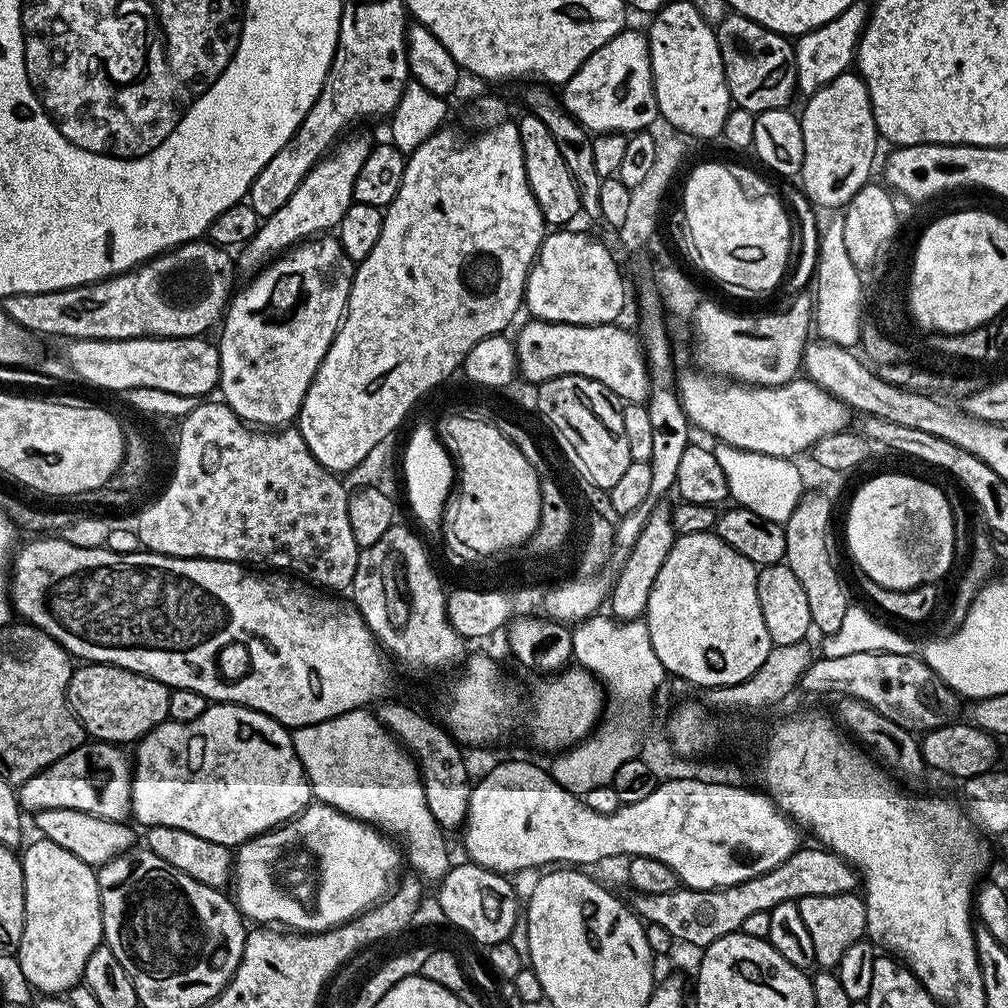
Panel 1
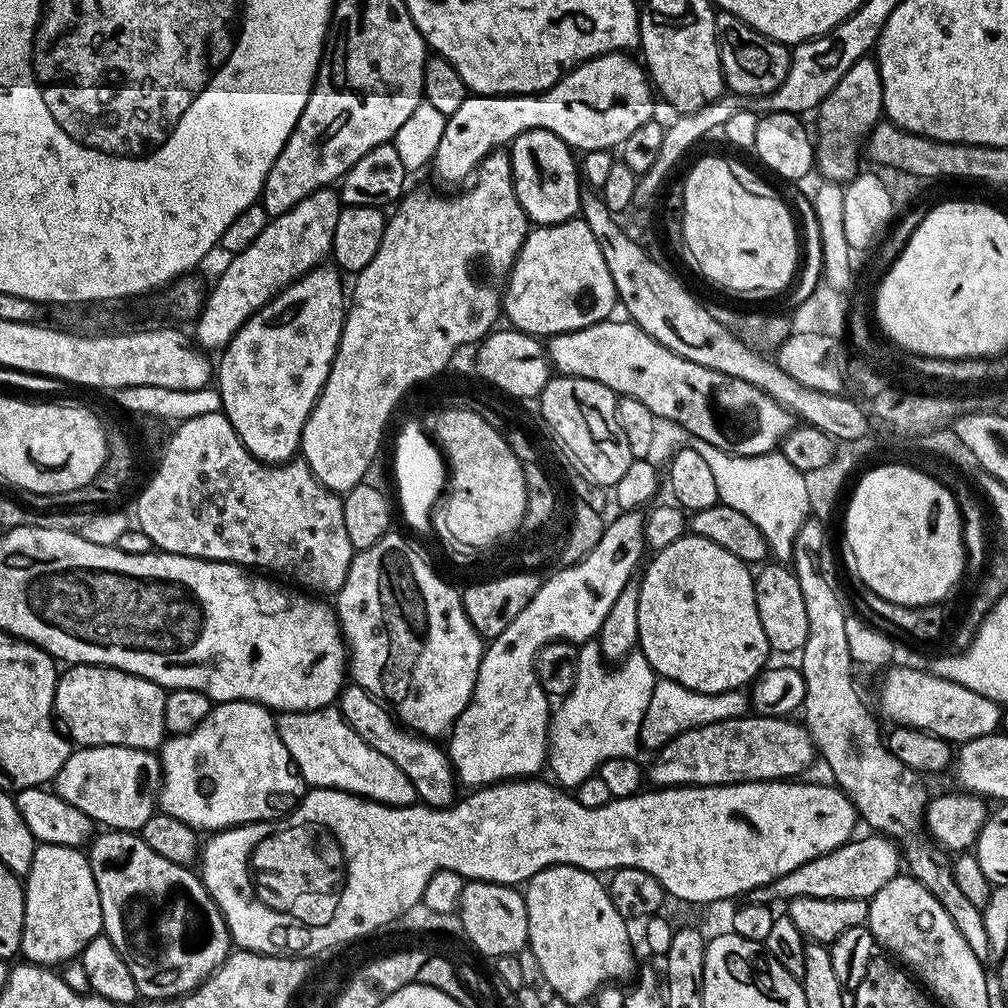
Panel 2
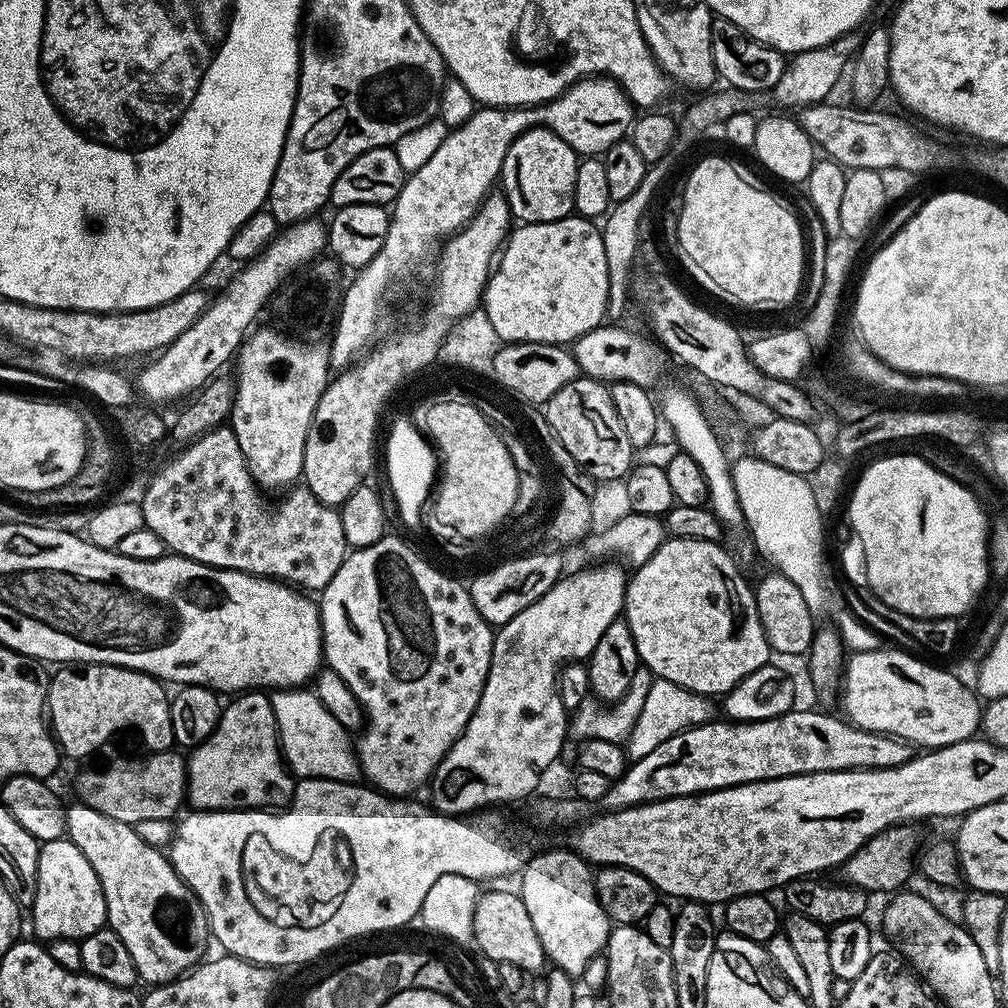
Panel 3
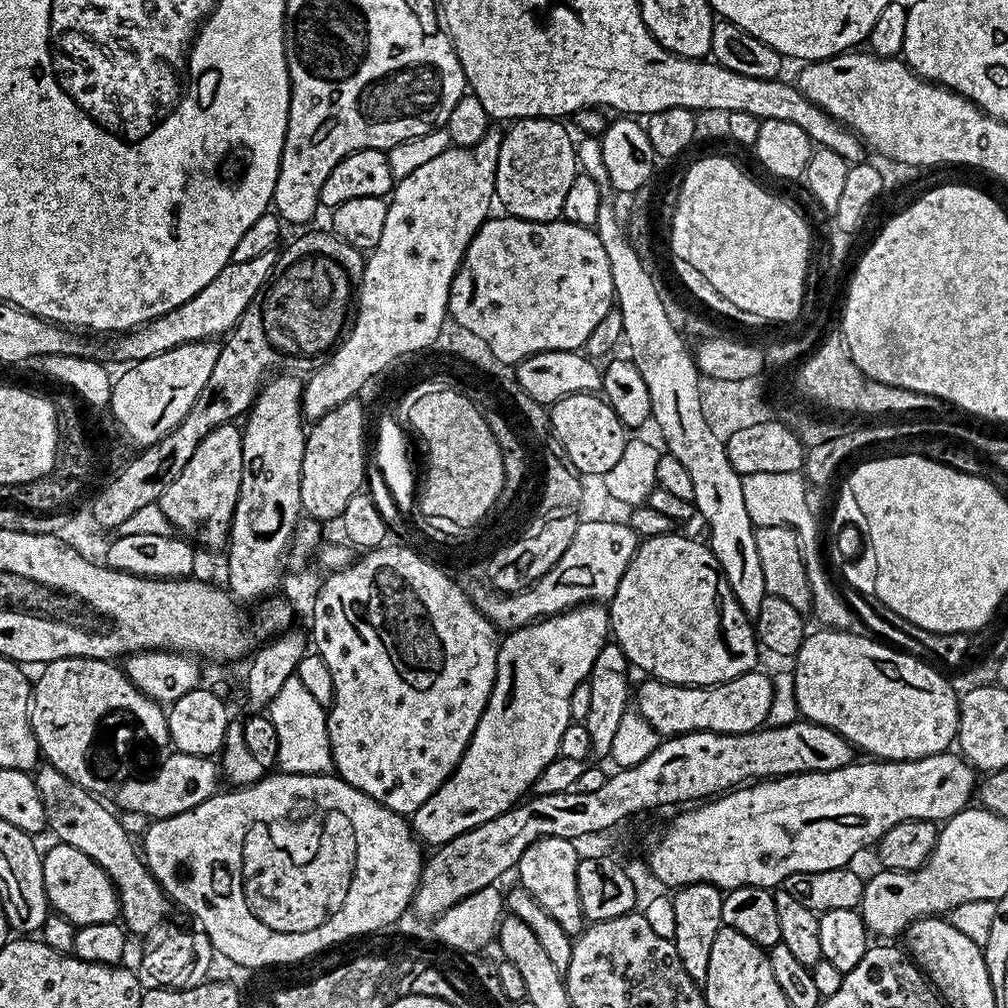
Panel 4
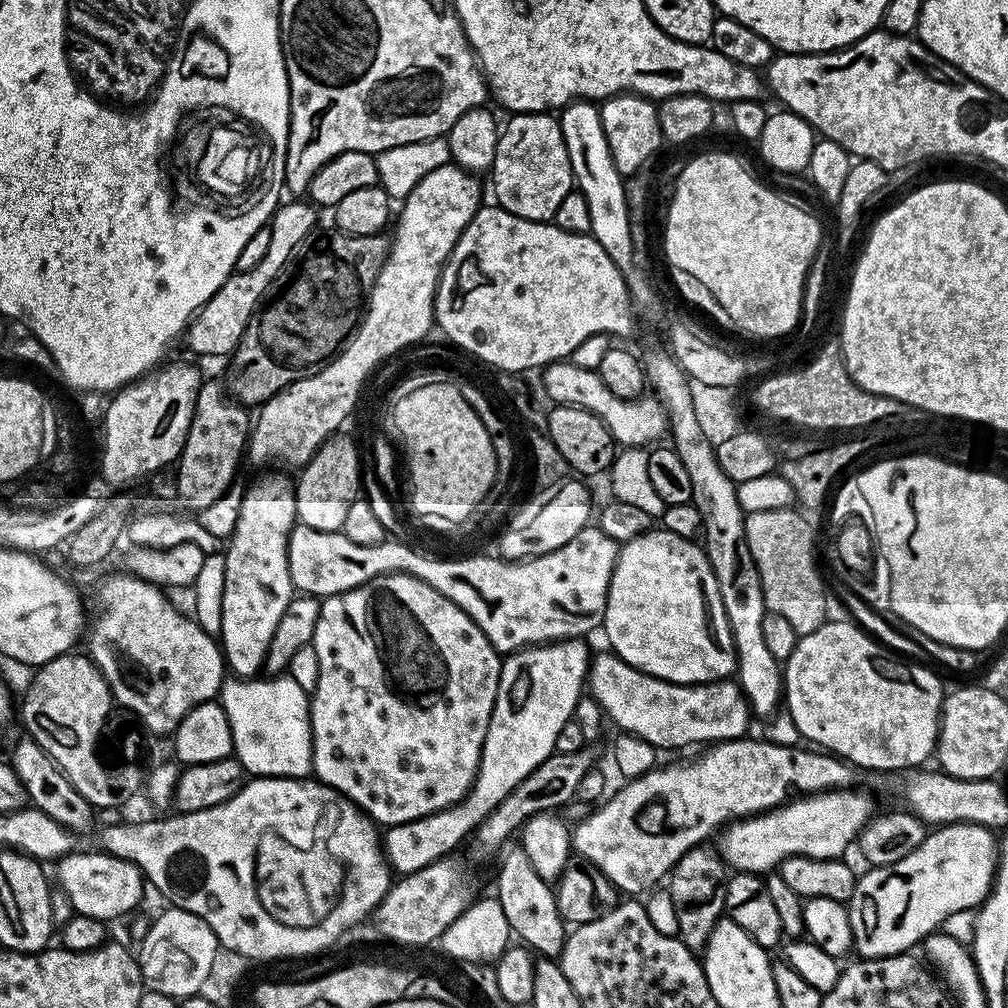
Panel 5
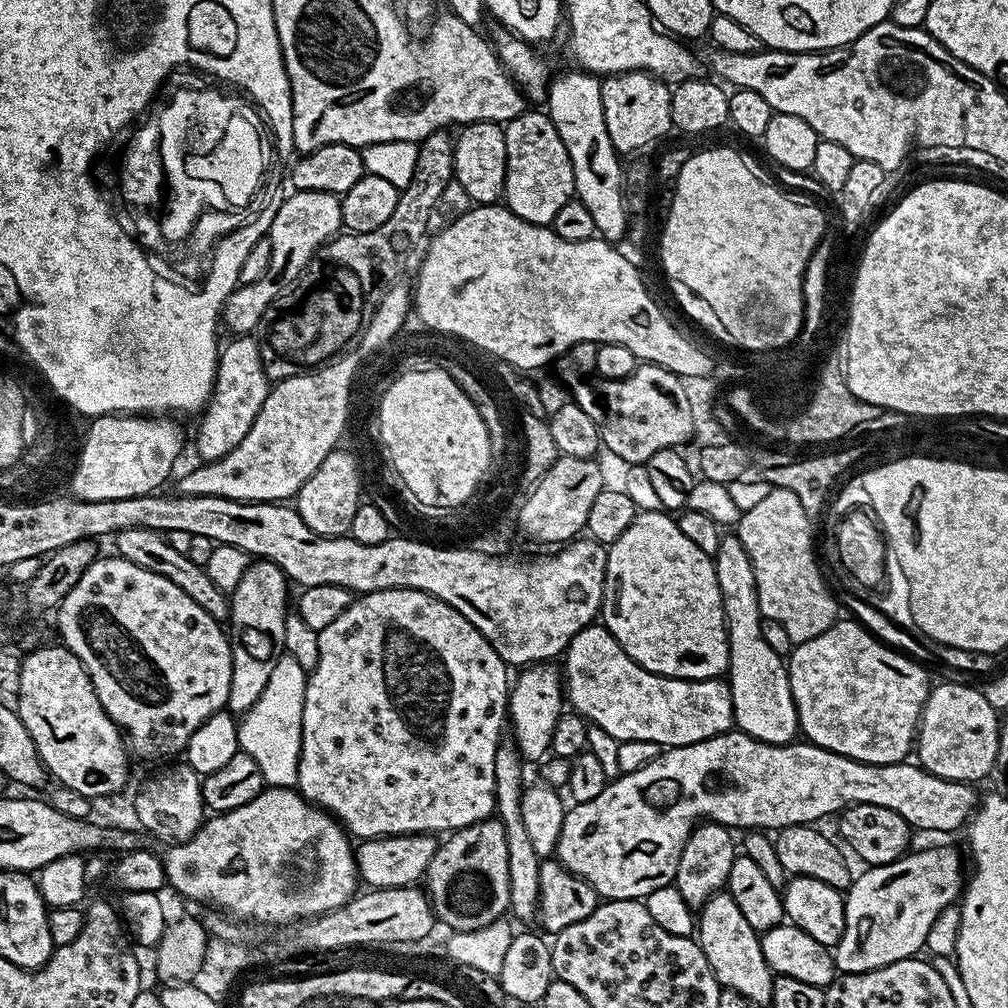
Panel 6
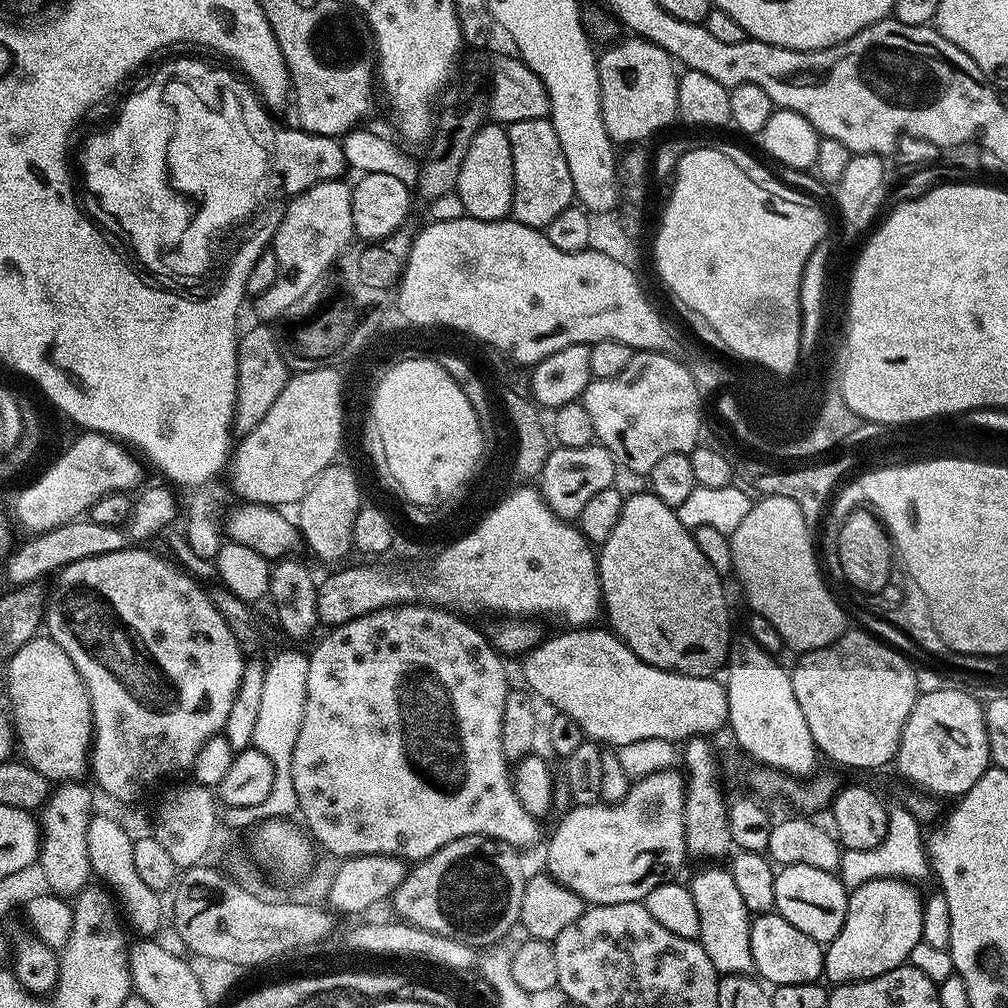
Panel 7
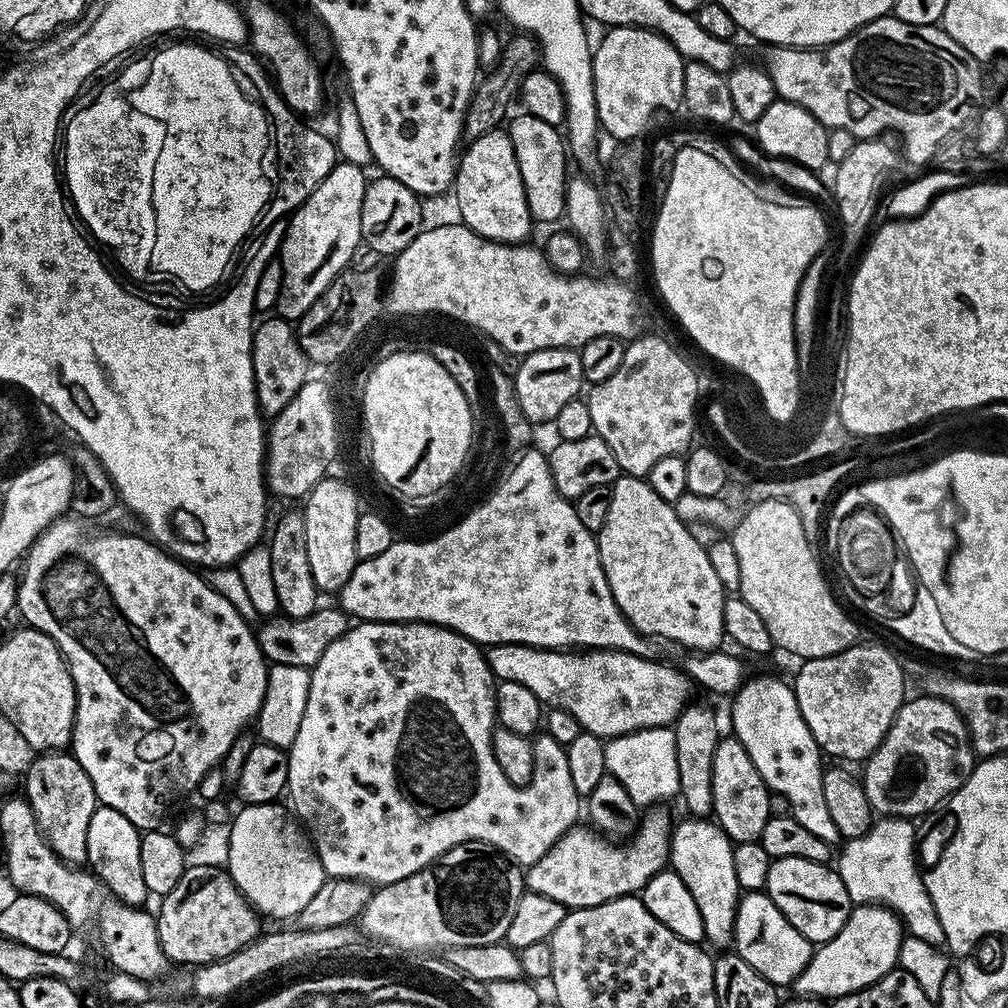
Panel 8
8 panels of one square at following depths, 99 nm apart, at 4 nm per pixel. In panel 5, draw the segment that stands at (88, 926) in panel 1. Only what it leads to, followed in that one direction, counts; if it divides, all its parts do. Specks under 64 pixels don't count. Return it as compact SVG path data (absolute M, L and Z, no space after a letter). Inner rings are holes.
M73 846L60 857L55 868L56 880L60 883L57 884L59 891L66 894L75 915L113 922L112 920L118 919L119 916L127 917L137 911L141 877L127 859L116 854L107 856L104 852L91 852L88 848Z

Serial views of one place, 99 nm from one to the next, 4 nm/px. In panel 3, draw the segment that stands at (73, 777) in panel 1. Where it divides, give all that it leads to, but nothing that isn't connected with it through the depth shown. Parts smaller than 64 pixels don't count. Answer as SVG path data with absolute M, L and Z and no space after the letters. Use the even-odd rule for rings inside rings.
M176 750L153 752L145 760L116 760L105 768L88 768L76 780L79 803L130 825L147 819L171 821L180 803L185 803L188 790L188 766L179 754Z

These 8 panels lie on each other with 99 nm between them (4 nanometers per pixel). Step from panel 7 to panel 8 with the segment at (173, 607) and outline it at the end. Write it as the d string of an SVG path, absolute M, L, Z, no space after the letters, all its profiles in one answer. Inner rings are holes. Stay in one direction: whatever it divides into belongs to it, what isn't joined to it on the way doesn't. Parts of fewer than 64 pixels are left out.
M61 518L51 524L28 549L26 563L23 565L24 577L21 575L18 580L16 608L24 615L23 623L45 632L60 647L61 654L68 662L76 687L76 721L72 727L70 752L90 776L99 803L105 808L118 810L118 814L126 814L126 818L130 818L130 822L138 829L156 830L161 827L160 819L168 803L187 792L195 793L204 775L223 761L226 750L230 750L241 732L249 727L248 723L251 720L253 723L259 717L268 685L270 664L258 646L253 625L243 620L238 610L234 610L234 606L230 606L230 602L226 602L218 590L211 588L207 579L195 567L169 556L159 544L143 535L123 536L120 532L108 532L105 536L95 536L88 532L87 523L76 518L68 519Z

